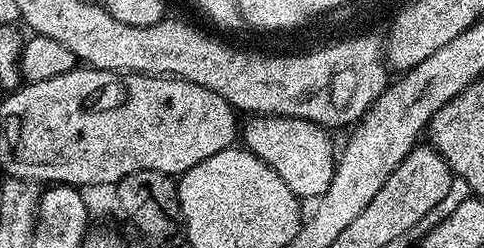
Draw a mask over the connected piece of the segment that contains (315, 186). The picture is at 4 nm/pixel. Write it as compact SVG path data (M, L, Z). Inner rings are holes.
M252 115L248 124L244 123L241 128L241 144L248 152L251 152L261 162L265 162L271 169L278 174L281 182L293 190L293 194L302 198L304 201L314 201L323 196L325 190L333 182L333 174L337 163L337 144L331 141L332 133L324 128L322 124L315 124L312 120L302 120L292 116L261 116Z

